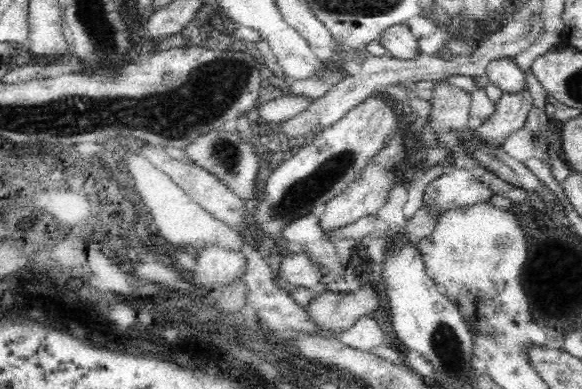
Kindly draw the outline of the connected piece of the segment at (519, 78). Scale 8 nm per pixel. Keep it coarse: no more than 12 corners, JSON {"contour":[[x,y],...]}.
{"contour":[[513,60],[486,67],[488,81],[502,94],[526,88],[525,73]]}

